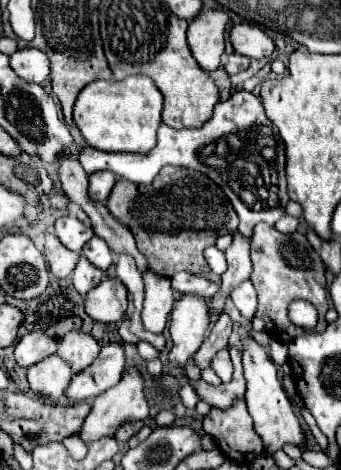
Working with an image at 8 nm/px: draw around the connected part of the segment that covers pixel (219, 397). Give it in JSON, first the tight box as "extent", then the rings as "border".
{"extent":[191,346,245,408],"border":[[[237,346],[229,347],[229,354],[235,365],[231,382],[221,383],[221,386],[213,386],[207,382],[191,382],[195,386],[197,394],[215,408],[231,408],[233,402],[245,400],[245,378],[243,378],[242,353]]]}

